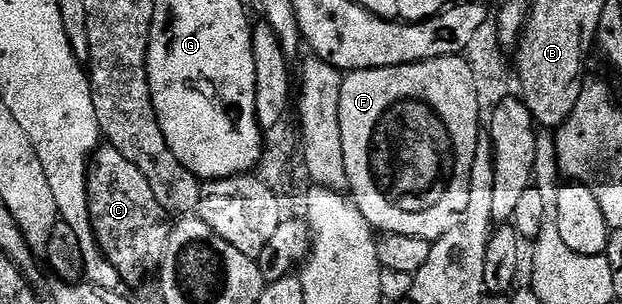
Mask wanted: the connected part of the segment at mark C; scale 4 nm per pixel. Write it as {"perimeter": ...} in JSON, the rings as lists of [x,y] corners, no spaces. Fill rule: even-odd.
{"perimeter":[[[103,145],[91,156],[87,188],[93,233],[104,257],[113,269],[117,269],[124,284],[139,283],[143,275],[158,272],[159,262],[165,257],[165,245],[169,245],[172,224],[168,222],[169,216],[161,201],[157,201],[153,194],[149,181],[145,181],[145,173],[141,173],[141,169],[137,169],[137,165],[118,149]]]}

